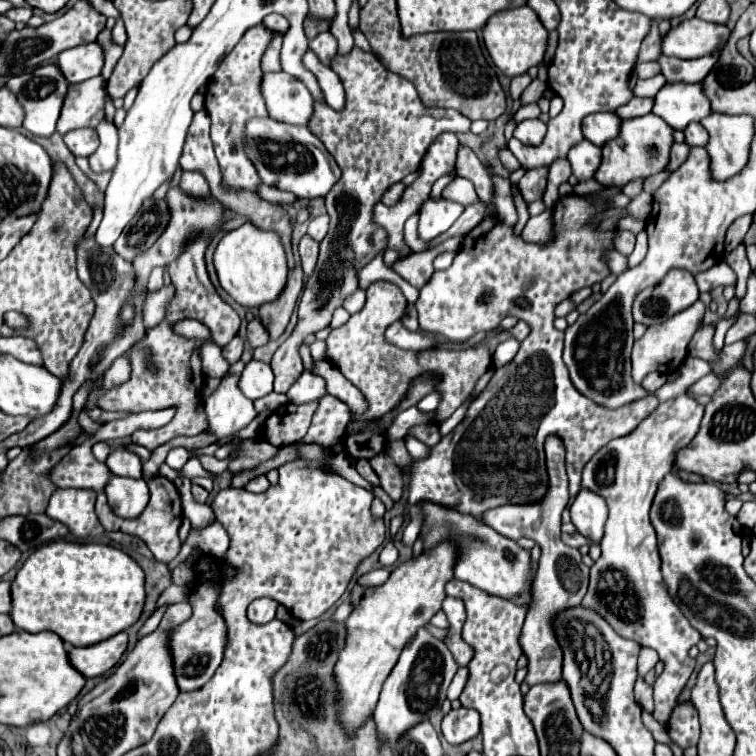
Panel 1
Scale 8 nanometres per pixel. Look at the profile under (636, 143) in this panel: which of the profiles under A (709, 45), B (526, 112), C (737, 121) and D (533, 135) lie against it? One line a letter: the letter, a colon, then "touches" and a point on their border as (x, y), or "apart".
A: apart
B: apart
C: apart
D: apart

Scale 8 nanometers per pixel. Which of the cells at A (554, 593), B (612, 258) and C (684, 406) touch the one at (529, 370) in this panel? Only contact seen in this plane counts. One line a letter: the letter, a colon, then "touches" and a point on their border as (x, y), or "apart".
A: touches (546, 475)
B: touches (604, 260)
C: touches (611, 440)

